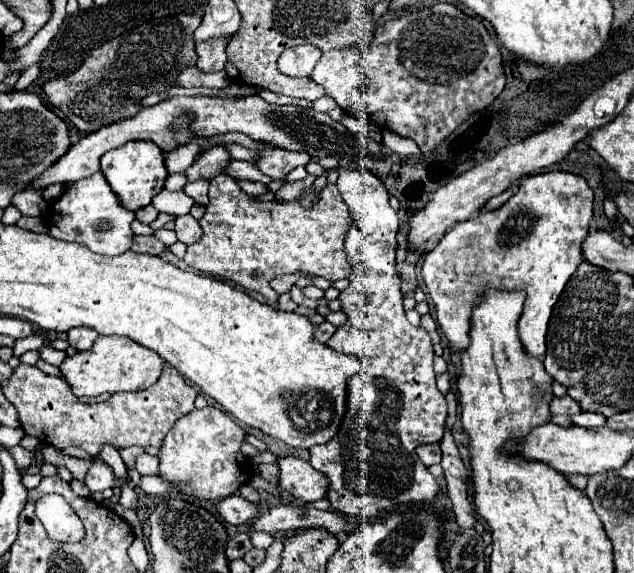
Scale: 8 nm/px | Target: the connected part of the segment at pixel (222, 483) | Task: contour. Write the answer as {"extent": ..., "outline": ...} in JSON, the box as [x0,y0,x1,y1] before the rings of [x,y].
{"extent":[158,409,250,499],"outline":[[[194,409],[186,417],[180,417],[176,425],[164,437],[158,451],[158,477],[178,485],[182,495],[200,499],[224,499],[234,495],[250,479],[250,459],[240,453],[244,431],[234,419],[216,409]]]}

